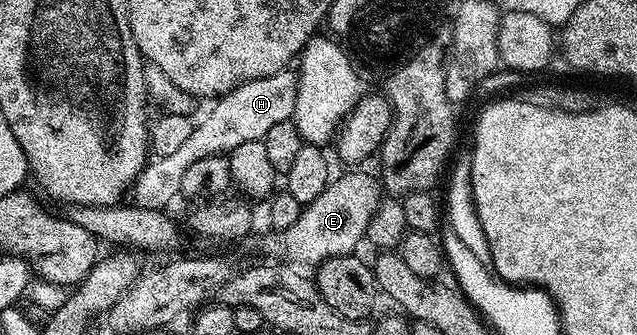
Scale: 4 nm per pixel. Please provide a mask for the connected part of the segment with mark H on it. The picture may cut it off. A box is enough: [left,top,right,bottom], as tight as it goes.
[136,69,297,208]

